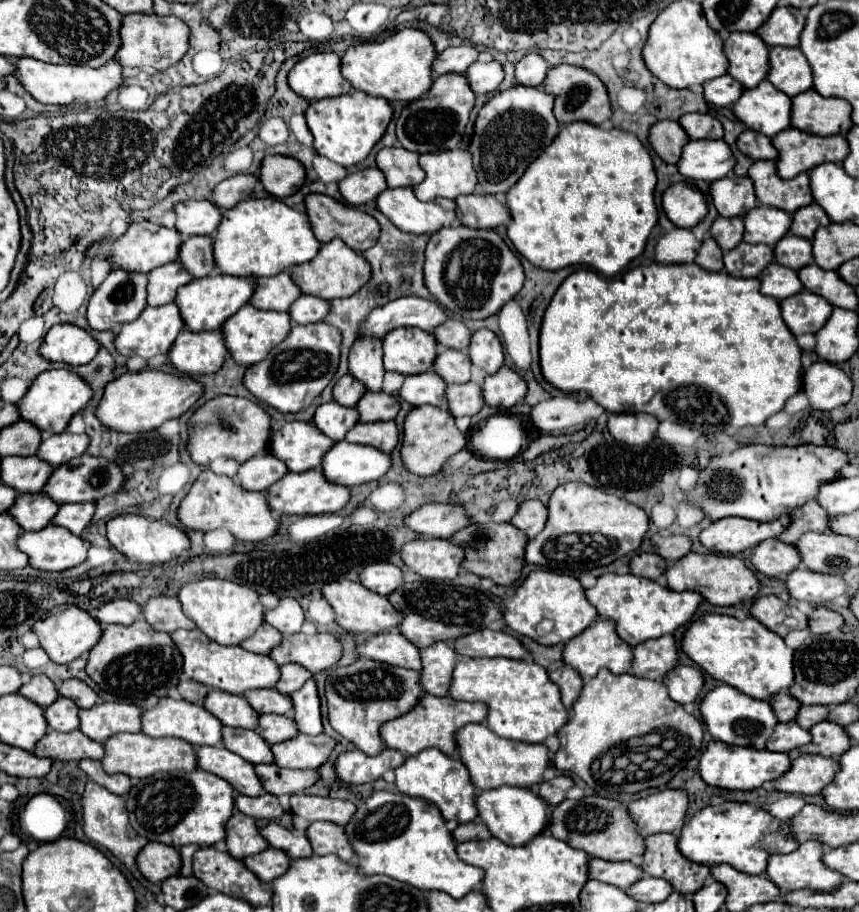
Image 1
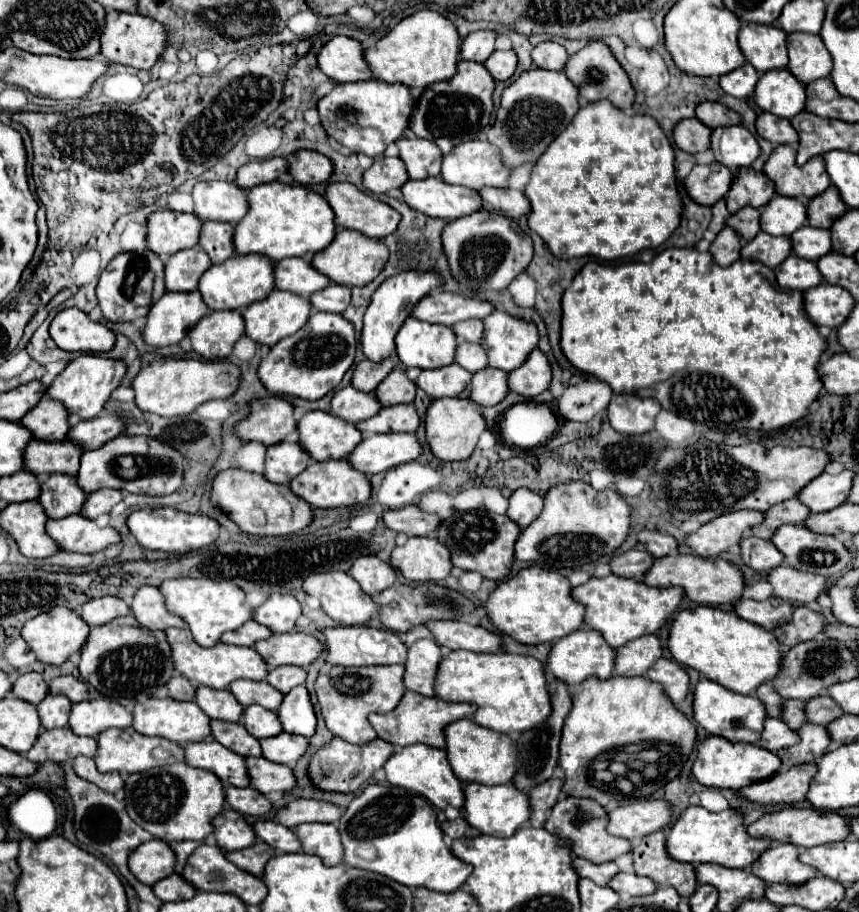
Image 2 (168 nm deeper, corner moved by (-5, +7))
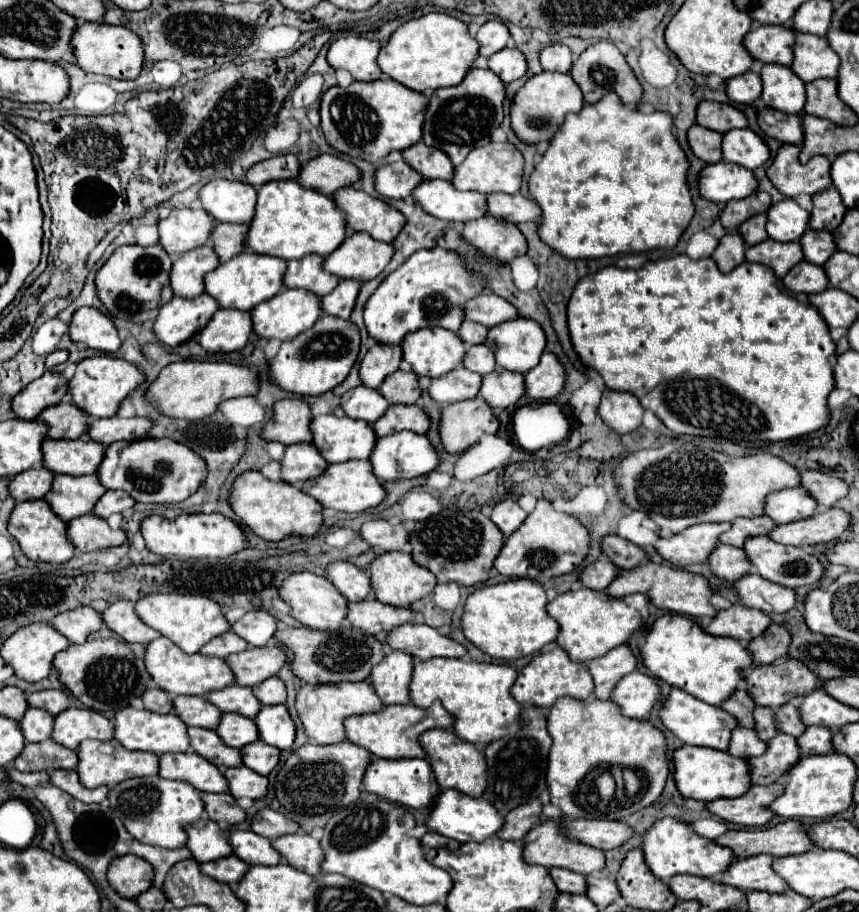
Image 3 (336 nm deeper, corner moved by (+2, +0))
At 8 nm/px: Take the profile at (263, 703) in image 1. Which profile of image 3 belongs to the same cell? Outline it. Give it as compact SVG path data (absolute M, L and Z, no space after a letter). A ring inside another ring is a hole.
M230 684L222 690L216 692L208 692L206 700L210 704L214 704L216 708L220 708L220 712L236 712L242 714L246 718L254 718L260 710L260 702L258 698L252 694L252 688L244 688L238 684Z

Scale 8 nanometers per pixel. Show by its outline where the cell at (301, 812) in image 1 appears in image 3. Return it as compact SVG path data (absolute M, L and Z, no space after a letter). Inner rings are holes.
M264 808L264 810L258 810L254 814L250 830L268 838L268 840L274 840L274 838L284 836L284 834L296 834L300 830L300 826L296 822L284 818L280 812Z

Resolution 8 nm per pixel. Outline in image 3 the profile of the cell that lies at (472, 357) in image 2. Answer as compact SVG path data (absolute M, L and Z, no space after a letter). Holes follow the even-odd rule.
M478 344L478 346L468 348L466 354L468 354L468 356L464 358L464 366L466 366L466 368L470 368L470 370L482 374L482 376L494 372L494 368L496 368L496 358L494 358L494 352L492 352L490 346Z

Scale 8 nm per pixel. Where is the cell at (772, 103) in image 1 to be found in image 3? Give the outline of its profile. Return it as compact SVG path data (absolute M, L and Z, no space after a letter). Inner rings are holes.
M766 64L760 72L764 90L762 100L770 108L778 108L786 114L798 114L806 104L804 82L782 64Z

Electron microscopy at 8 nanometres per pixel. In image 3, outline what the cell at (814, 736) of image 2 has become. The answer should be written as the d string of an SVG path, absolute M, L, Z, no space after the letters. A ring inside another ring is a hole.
M782 732L776 734L772 740L768 740L766 752L762 756L748 760L752 784L768 786L772 782L778 782L780 776L786 774L786 768L790 768L790 764L796 764L798 758L800 752L796 740Z

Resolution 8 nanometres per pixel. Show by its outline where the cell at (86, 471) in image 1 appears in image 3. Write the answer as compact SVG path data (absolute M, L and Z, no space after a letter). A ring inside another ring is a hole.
M144 438L134 442L114 442L106 450L106 460L98 468L98 478L108 490L124 490L136 502L174 504L192 496L206 480L206 462L192 448L170 438Z

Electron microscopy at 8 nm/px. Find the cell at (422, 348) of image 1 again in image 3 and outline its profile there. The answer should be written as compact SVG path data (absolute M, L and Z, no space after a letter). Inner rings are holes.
M422 328L406 334L402 340L402 350L404 350L404 360L412 364L412 370L418 376L428 376L428 378L440 378L448 374L450 370L458 368L466 356L466 346L460 340L460 336L444 328Z

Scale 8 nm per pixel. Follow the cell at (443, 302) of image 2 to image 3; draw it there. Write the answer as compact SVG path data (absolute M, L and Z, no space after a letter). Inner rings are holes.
M490 292L490 294L482 294L466 302L466 318L482 322L484 326L492 328L506 320L518 318L518 310L502 296L496 296Z

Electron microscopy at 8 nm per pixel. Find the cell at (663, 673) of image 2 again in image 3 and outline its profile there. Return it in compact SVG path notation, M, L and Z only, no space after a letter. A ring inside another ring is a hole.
M634 670L614 686L610 700L620 708L622 716L642 720L660 700L660 688L652 676Z

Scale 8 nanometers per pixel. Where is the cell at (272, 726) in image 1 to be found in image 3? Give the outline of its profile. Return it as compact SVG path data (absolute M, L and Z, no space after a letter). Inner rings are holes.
M222 714L216 734L222 738L226 746L232 746L232 748L242 748L258 740L258 730L254 728L254 722L238 714Z

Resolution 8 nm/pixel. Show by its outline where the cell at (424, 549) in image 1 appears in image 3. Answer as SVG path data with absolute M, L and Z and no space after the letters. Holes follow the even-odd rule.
M384 552L370 562L370 582L372 582L372 590L378 602L400 606L400 608L410 608L410 604L432 594L436 586L436 576L430 570L414 564L408 552Z

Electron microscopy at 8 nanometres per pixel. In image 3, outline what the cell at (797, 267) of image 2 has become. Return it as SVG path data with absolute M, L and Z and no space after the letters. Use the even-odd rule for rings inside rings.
M798 262L788 274L786 278L782 278L784 286L792 292L806 292L806 294L814 294L814 292L822 292L828 288L828 276L824 272L822 266L816 266L812 262Z

